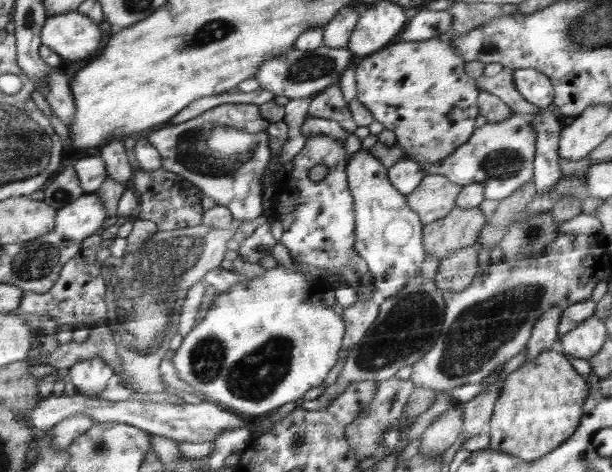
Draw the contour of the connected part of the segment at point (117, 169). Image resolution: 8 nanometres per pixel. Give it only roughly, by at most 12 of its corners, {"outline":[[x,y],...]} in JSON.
{"outline":[[122,140],[100,147],[108,178],[130,187],[134,169]]}

